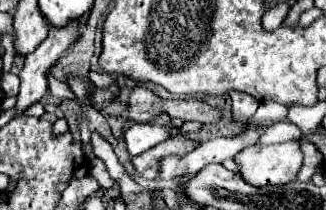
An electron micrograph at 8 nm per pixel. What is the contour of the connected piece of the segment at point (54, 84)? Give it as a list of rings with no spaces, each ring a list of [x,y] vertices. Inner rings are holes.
[[[48,72],[47,73],[47,81],[49,85],[49,90],[52,94],[52,88],[54,88],[54,96],[58,94],[65,94],[68,99],[75,99],[75,95],[73,95],[70,87],[58,80],[54,79],[54,77]]]

